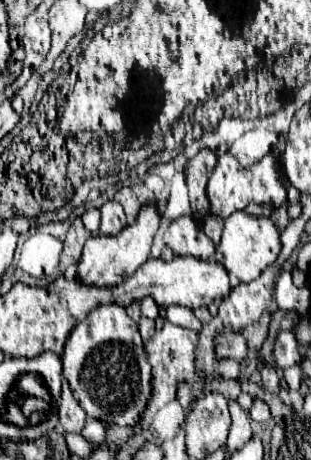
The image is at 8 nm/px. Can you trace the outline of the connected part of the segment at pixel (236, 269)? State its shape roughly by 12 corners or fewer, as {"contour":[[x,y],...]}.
{"contour":[[246,211],[226,219],[218,251],[242,283],[280,255],[270,217]]}

